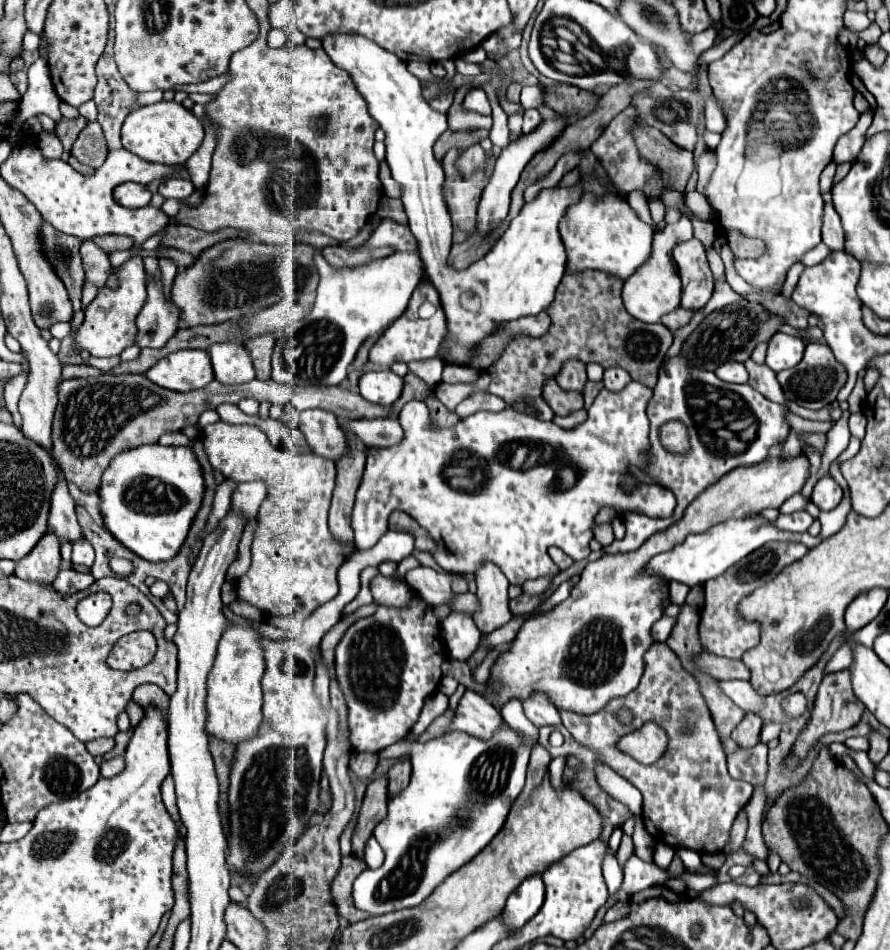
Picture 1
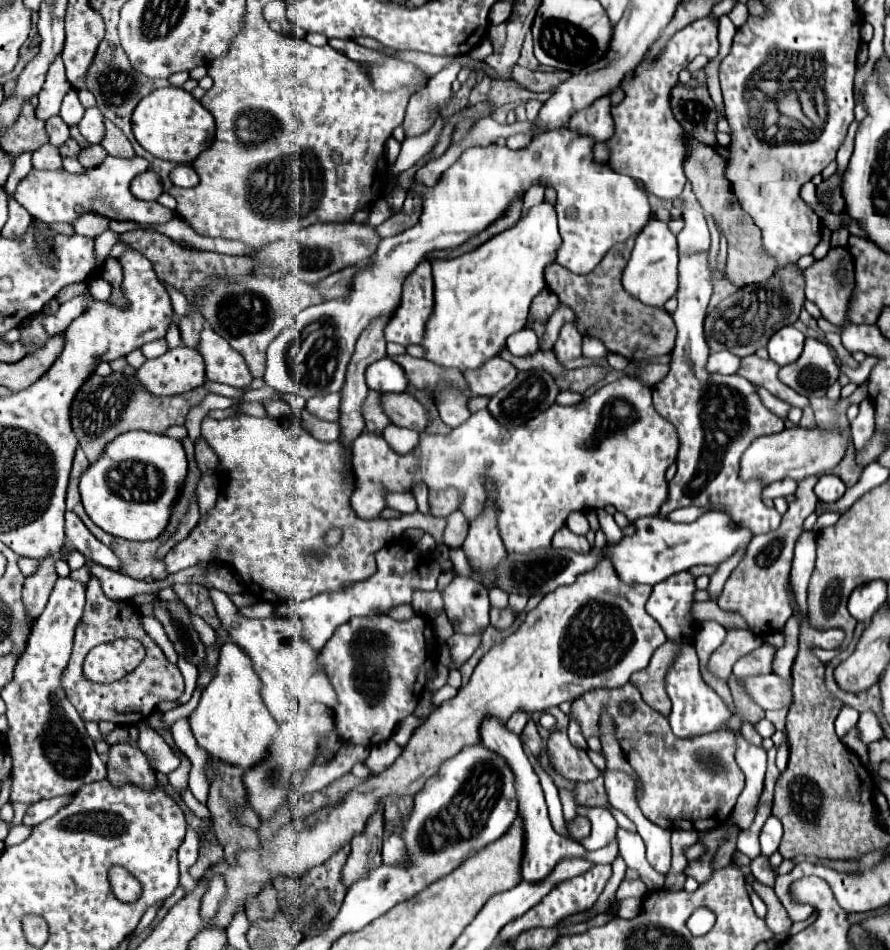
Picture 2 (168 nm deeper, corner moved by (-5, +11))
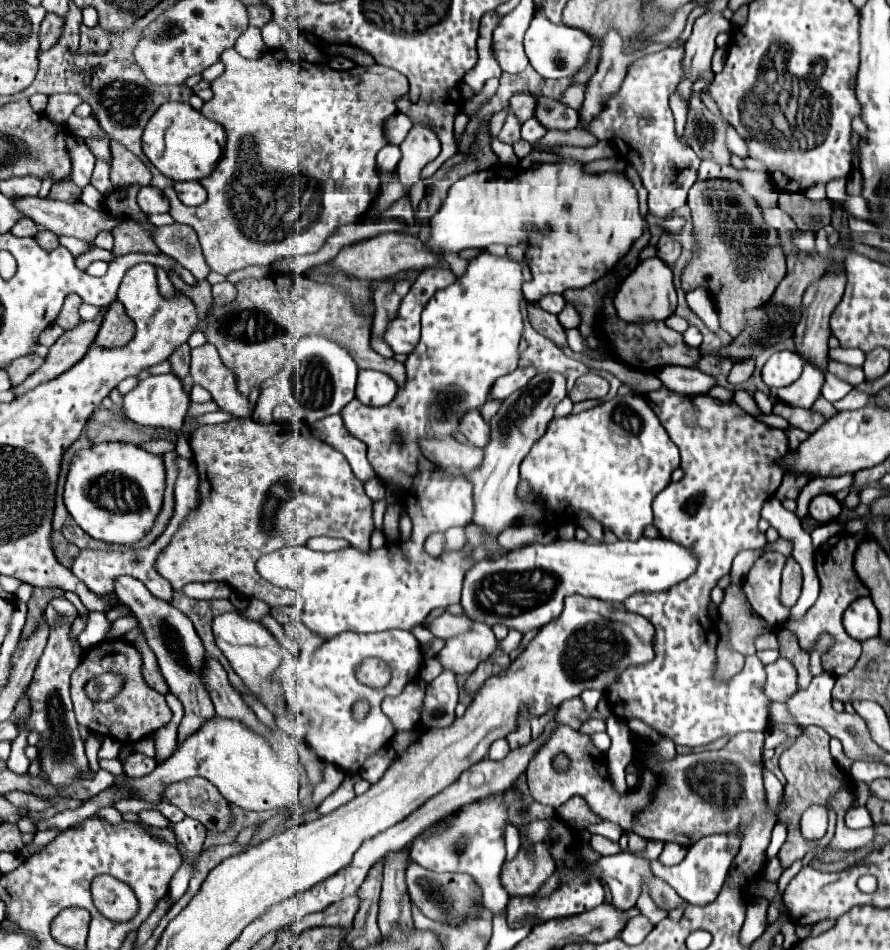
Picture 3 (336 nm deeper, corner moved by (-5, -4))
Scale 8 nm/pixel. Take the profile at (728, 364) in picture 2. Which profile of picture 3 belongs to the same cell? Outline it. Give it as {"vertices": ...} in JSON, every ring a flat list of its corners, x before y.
{"vertices":[[665,366,657,372,657,378,675,392,681,394,705,394,713,386,717,386,717,378,701,372,699,368,683,368,683,366]]}

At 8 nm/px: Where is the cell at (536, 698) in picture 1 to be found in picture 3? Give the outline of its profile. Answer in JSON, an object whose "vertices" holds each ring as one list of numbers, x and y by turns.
{"vertices":[[497,740,497,742,493,742,493,746,491,746,491,750,489,750,489,758,491,758,491,760,503,760,507,754,509,754,509,744,507,744,507,740]]}

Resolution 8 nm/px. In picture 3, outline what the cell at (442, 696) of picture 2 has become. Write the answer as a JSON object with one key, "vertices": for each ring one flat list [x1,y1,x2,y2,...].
{"vertices":[[441,672,441,676,437,676,427,686,419,726,425,730,449,726,455,720,457,700,459,700,457,674,455,672]]}

